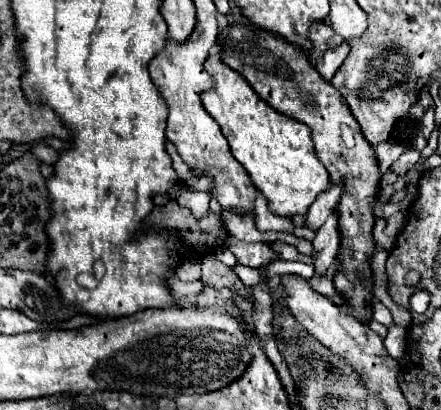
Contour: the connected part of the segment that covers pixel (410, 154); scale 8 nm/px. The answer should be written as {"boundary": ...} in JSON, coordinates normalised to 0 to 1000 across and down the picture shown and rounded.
{"boundary":[[[927,361],[918,376],[909,376],[909,385],[905,385],[900,395],[891,395],[887,420],[896,420],[896,424],[918,424],[927,410],[937,410],[937,405],[946,400],[950,385],[955,385],[955,376],[950,376],[946,366]]]}

